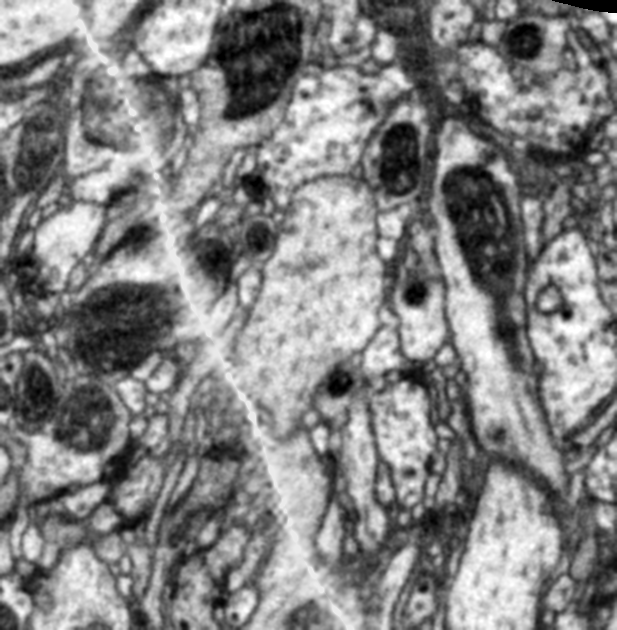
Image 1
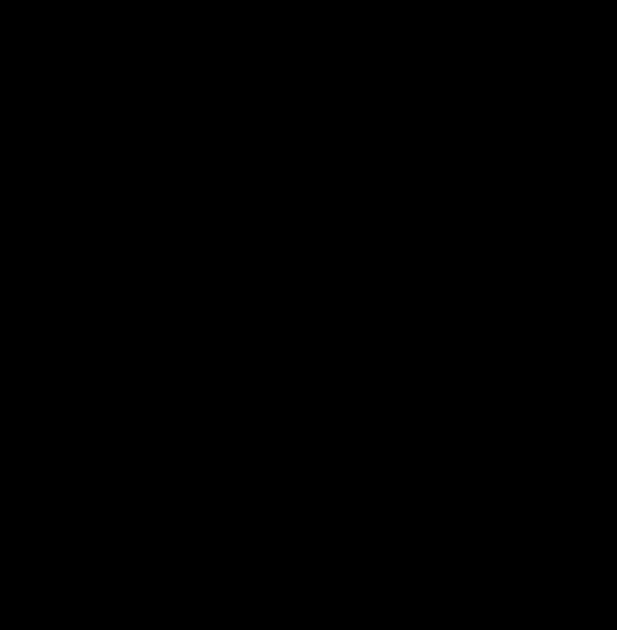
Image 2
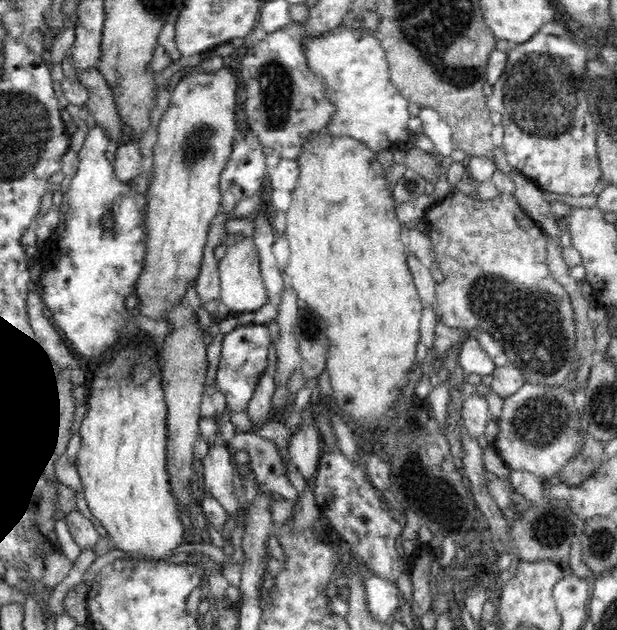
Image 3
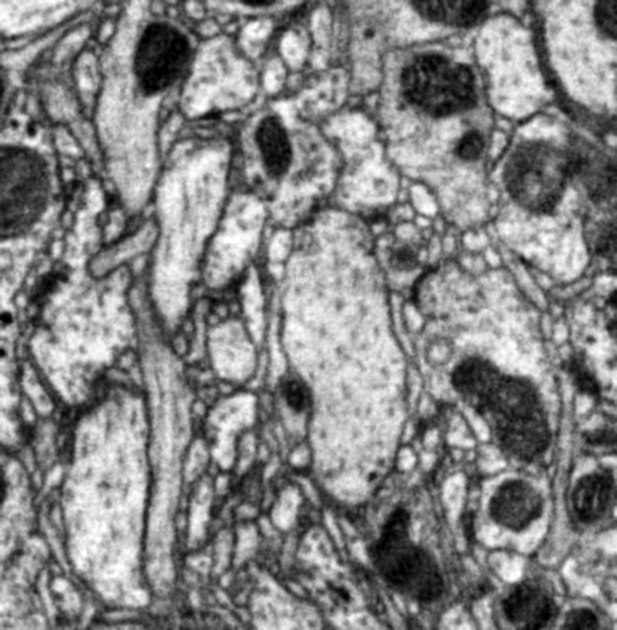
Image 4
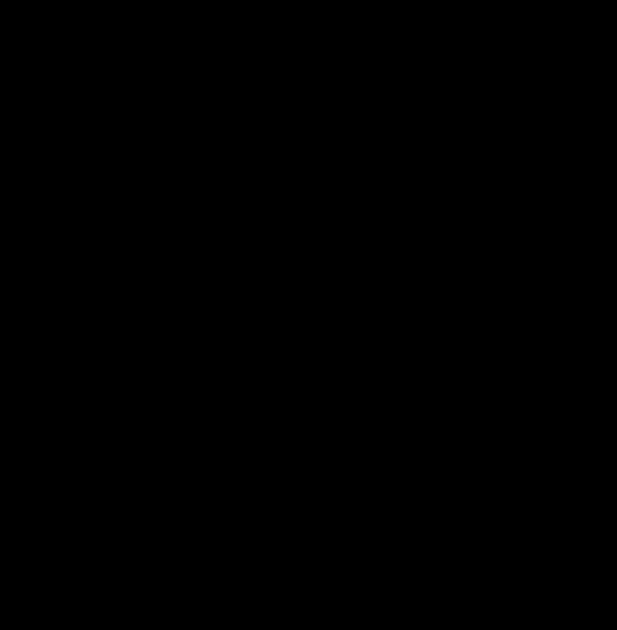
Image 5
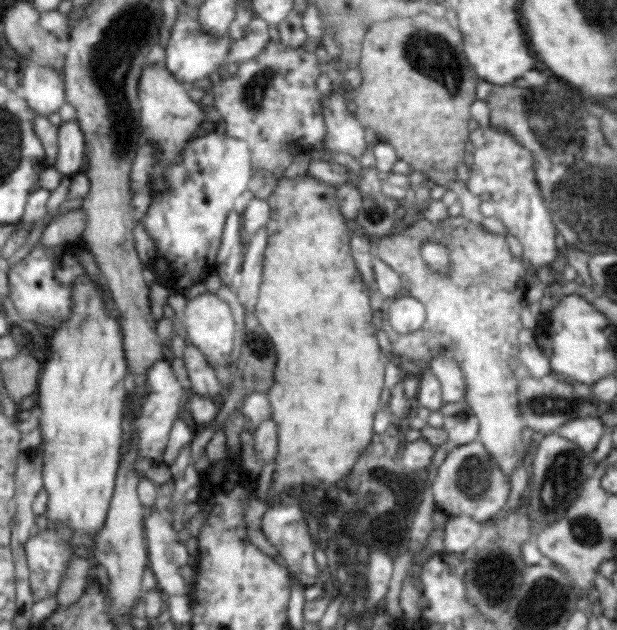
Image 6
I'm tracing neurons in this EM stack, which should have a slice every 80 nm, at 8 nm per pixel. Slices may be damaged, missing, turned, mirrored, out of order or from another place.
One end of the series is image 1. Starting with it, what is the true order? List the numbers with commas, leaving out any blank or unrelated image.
1, 3, 4, 6

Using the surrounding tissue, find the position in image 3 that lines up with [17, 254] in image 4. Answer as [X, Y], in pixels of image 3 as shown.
[25, 197]

